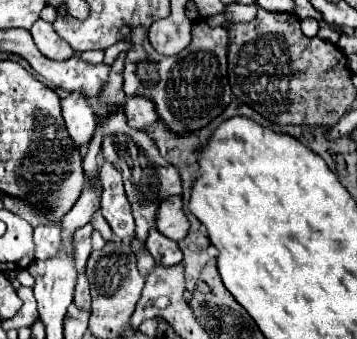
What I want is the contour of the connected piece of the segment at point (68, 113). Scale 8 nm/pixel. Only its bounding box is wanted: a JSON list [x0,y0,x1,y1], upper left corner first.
[61,92,97,146]

